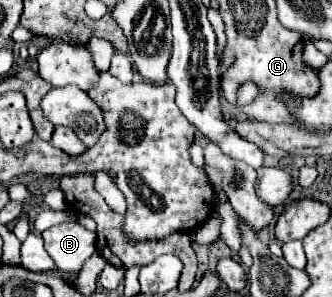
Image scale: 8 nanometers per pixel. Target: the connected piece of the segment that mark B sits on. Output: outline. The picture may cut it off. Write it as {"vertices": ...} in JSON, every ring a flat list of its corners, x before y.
{"vertices":[[78,220,62,222,42,232,48,256,60,270,78,272,86,258,96,252,96,236,88,232]]}

